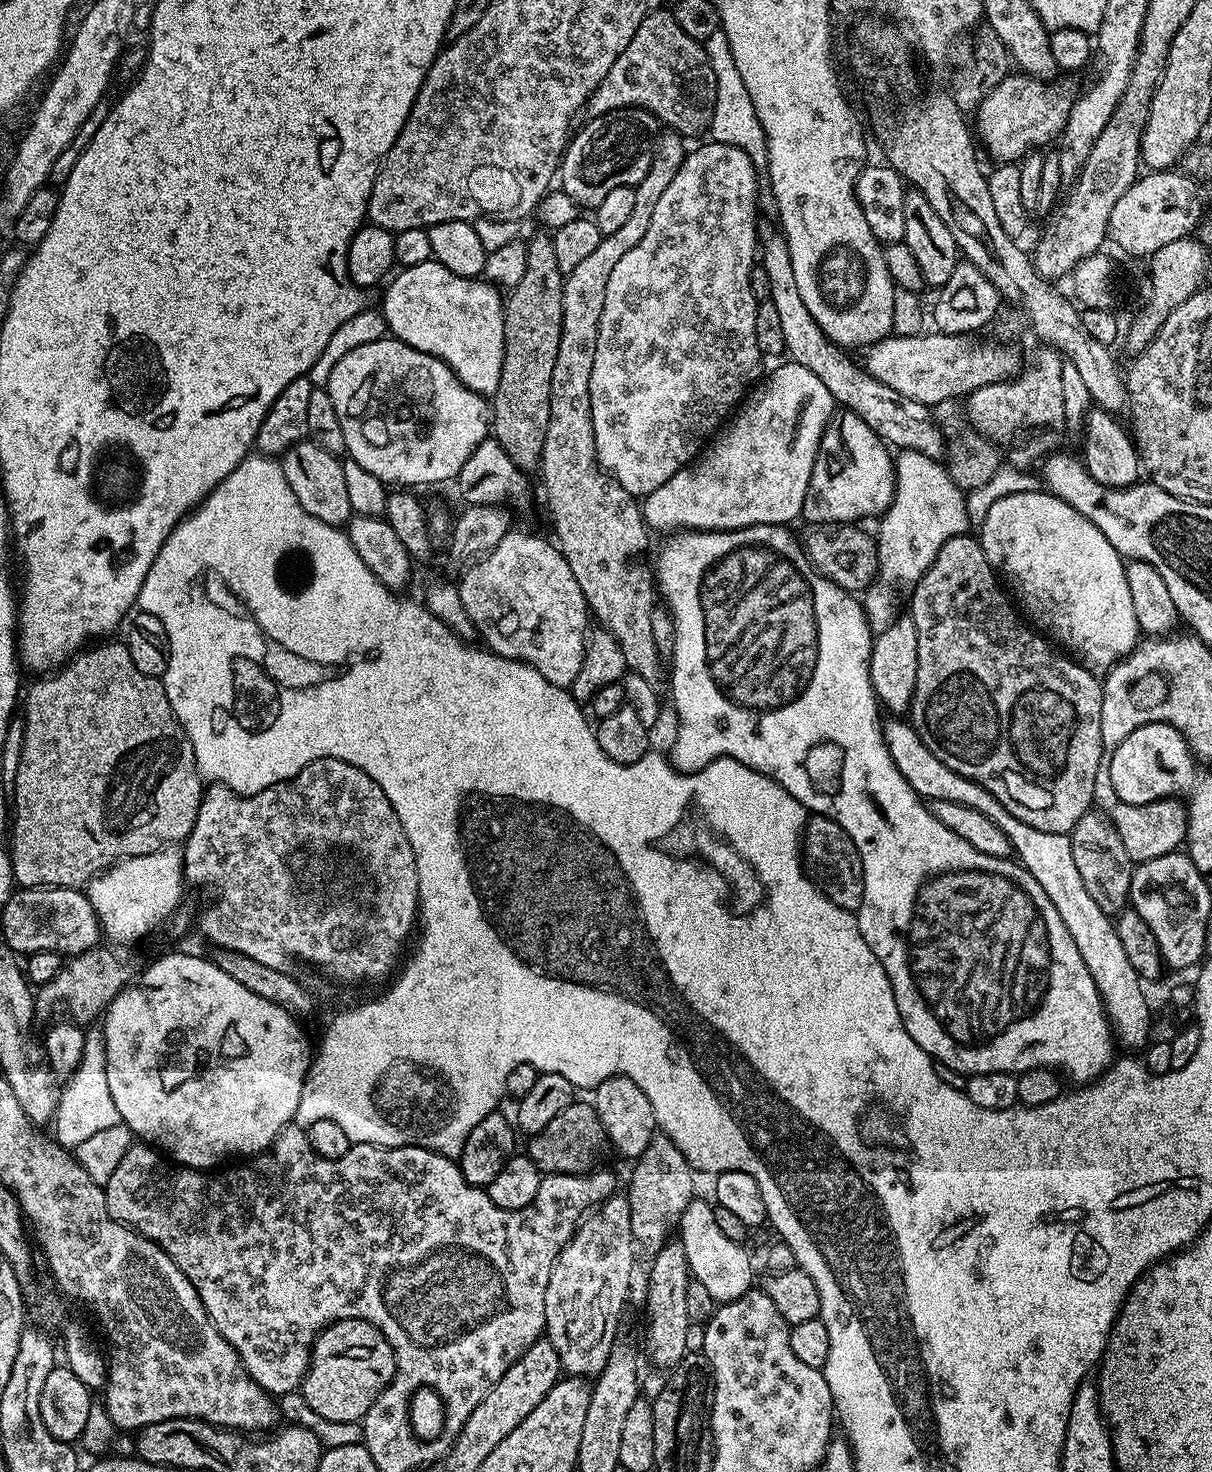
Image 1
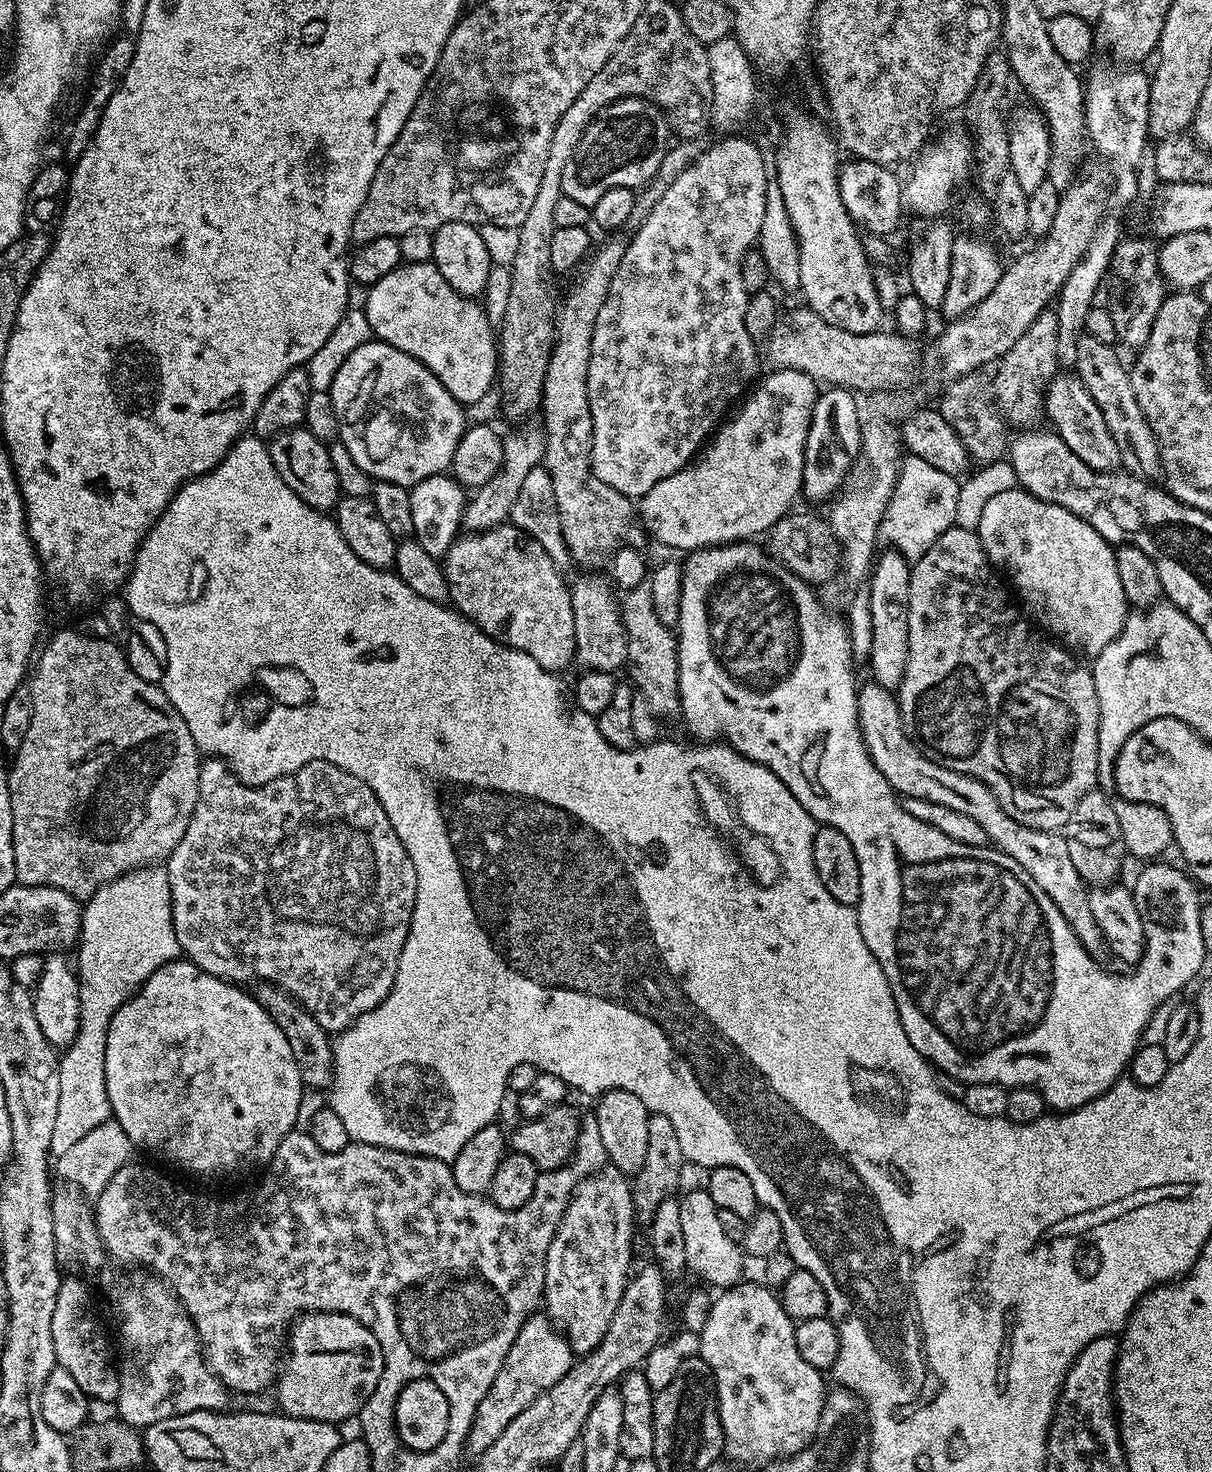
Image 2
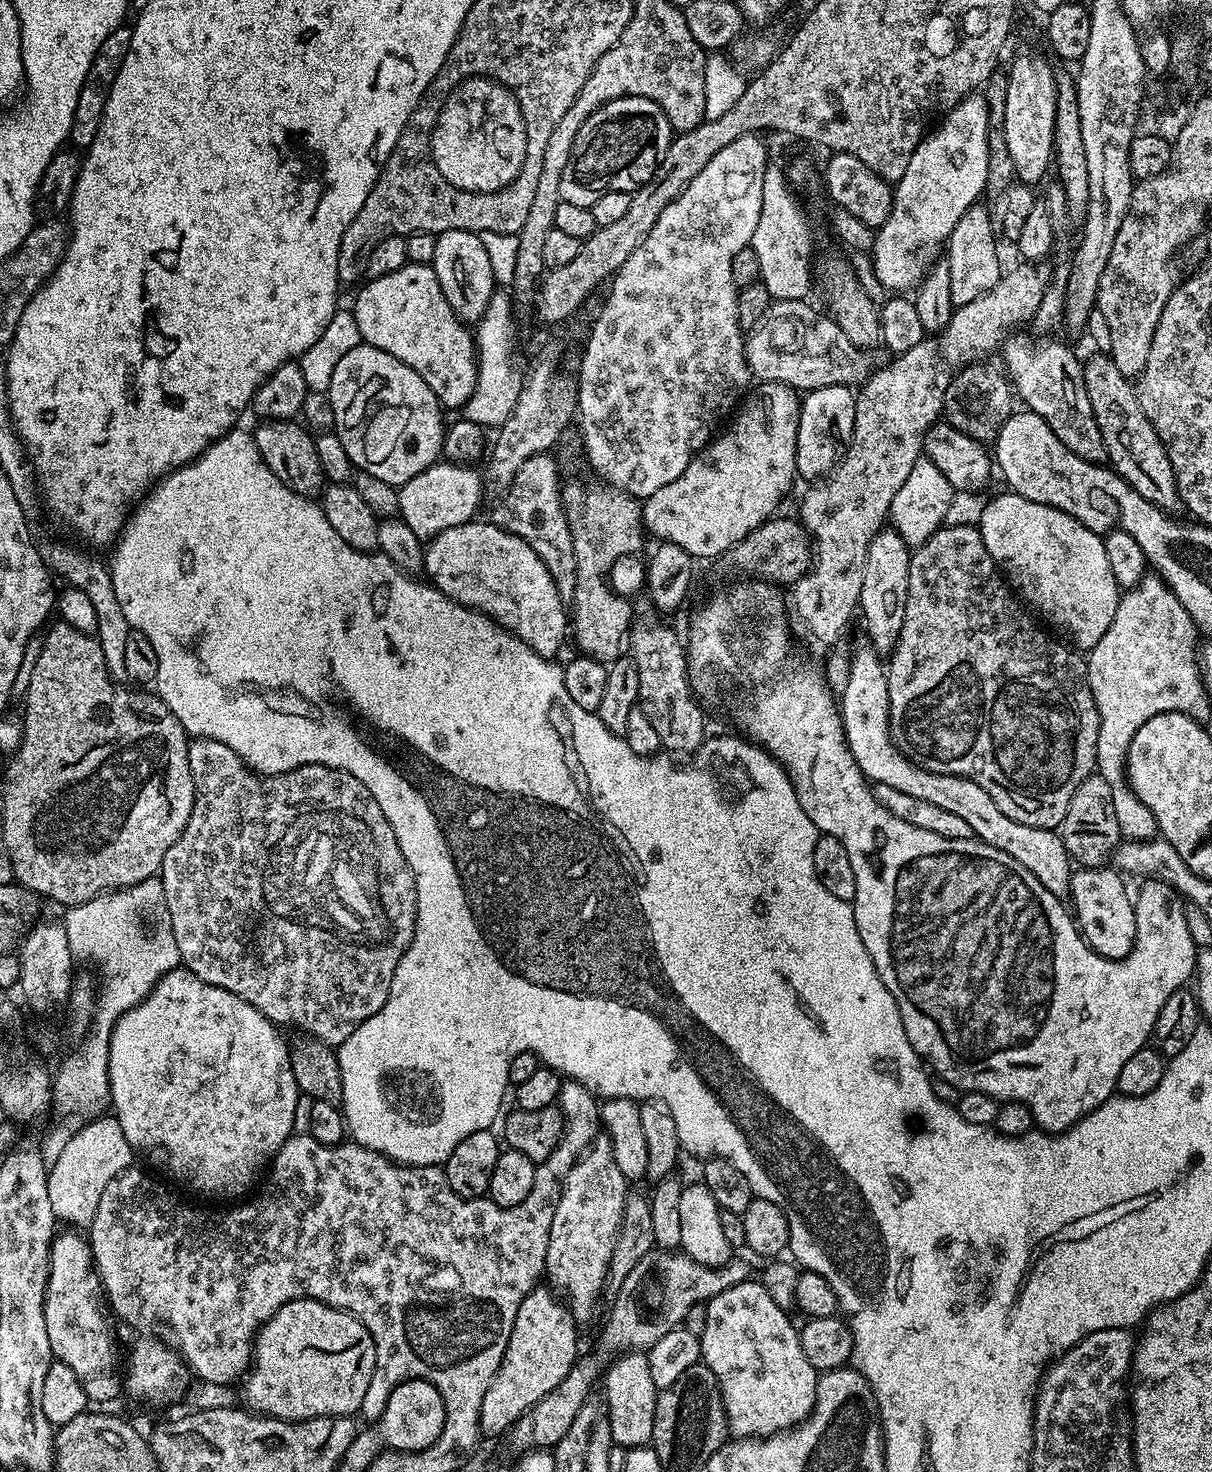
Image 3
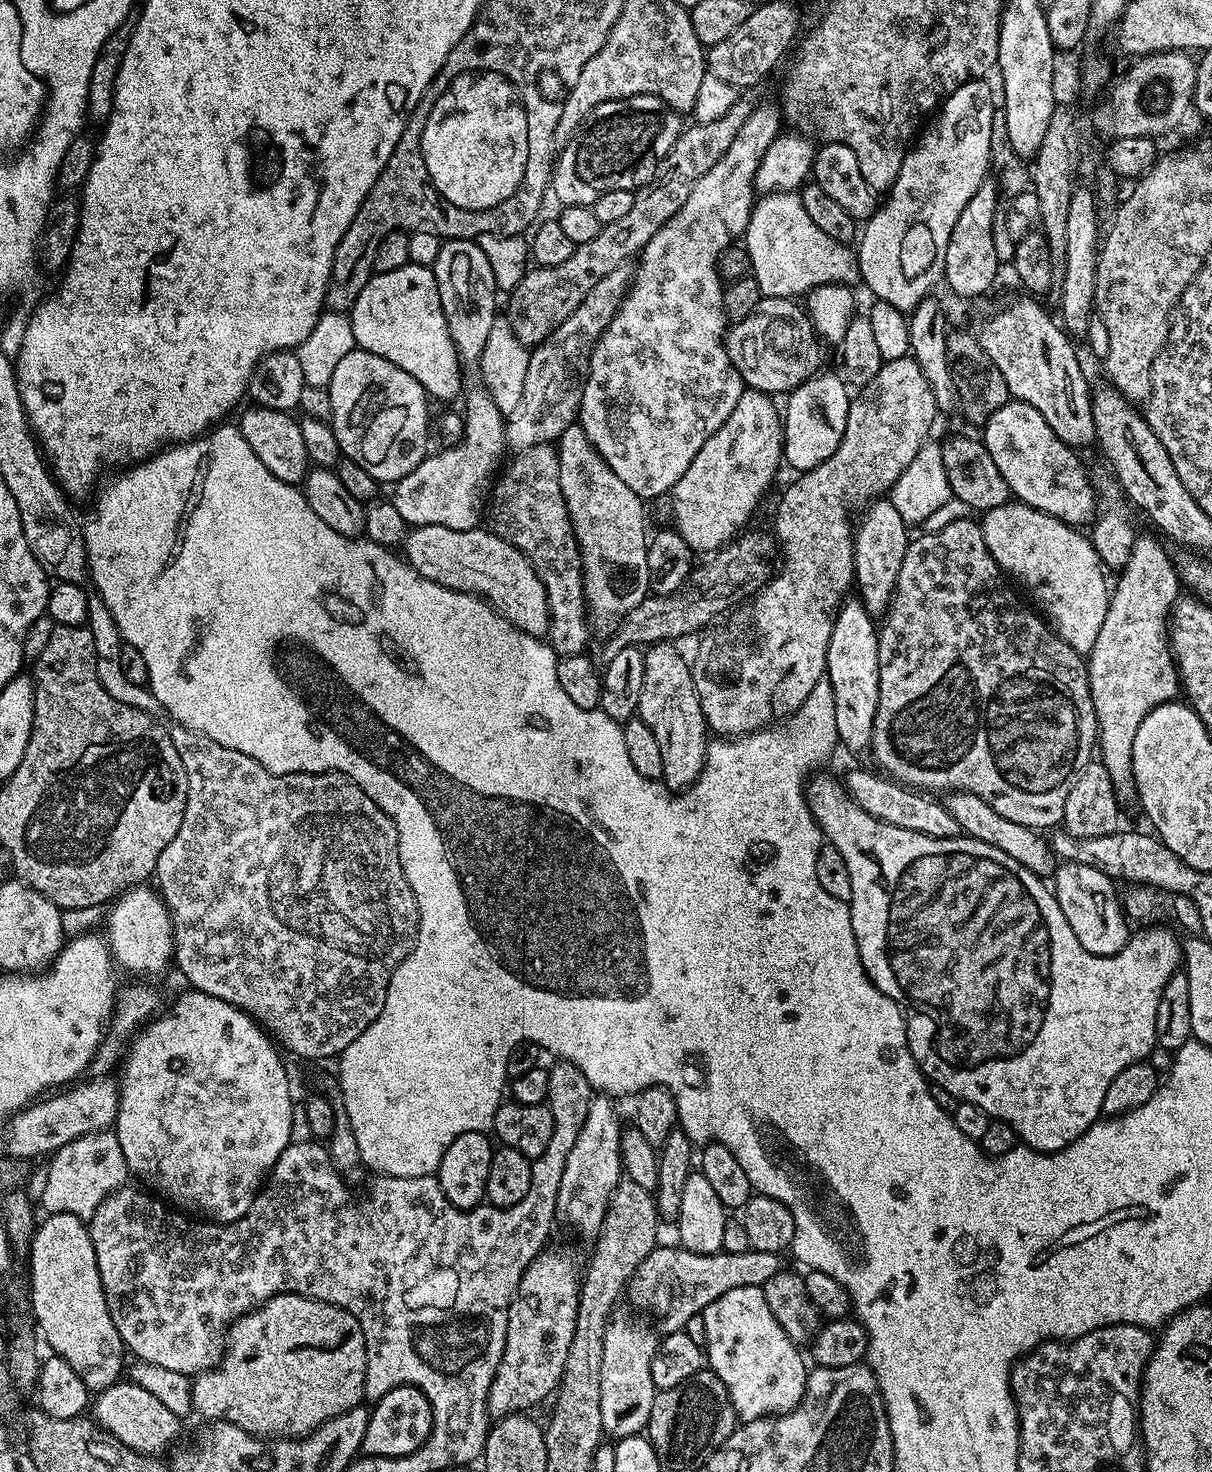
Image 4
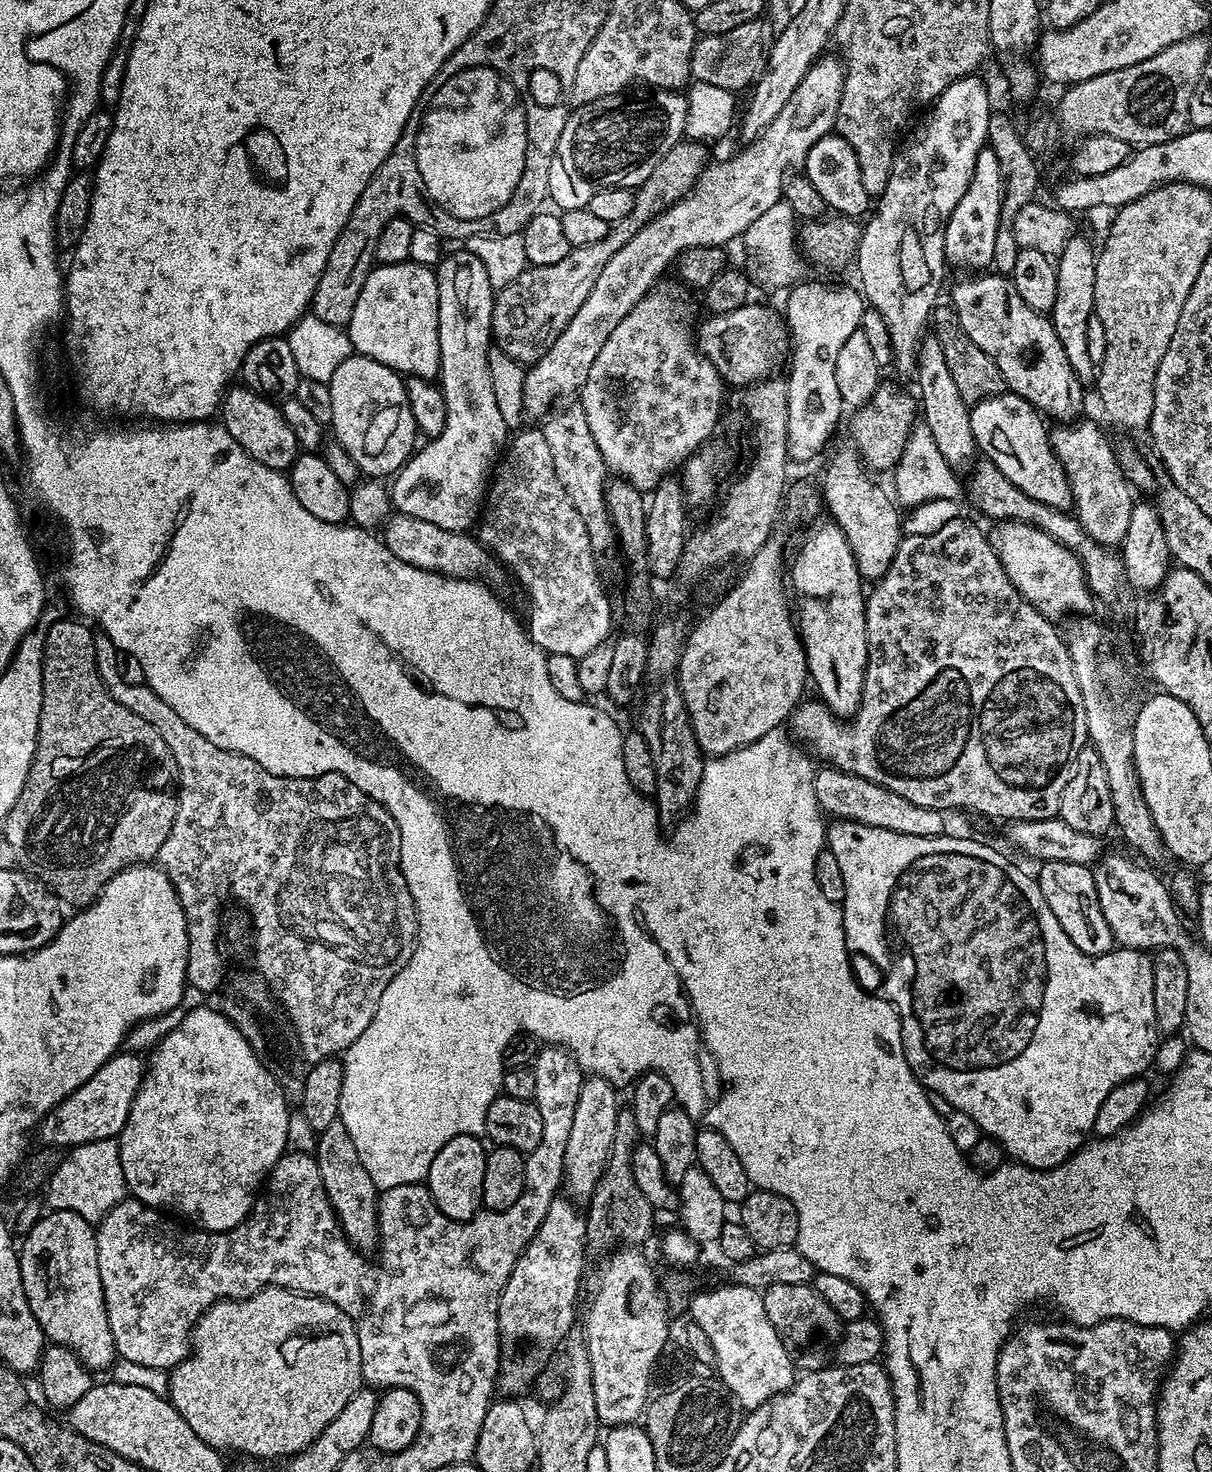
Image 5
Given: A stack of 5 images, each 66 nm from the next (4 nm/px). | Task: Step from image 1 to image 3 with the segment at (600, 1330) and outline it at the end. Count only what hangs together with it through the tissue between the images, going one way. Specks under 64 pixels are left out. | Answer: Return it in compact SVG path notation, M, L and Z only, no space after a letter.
M606 1134L596 1137L564 1179L554 1222L550 1222L544 1271L547 1283L563 1297L577 1322L590 1319L600 1304L600 1296L605 1295L608 1267L630 1195L628 1188L629 1181L625 1180L622 1170L618 1170L618 1162L614 1162Z

